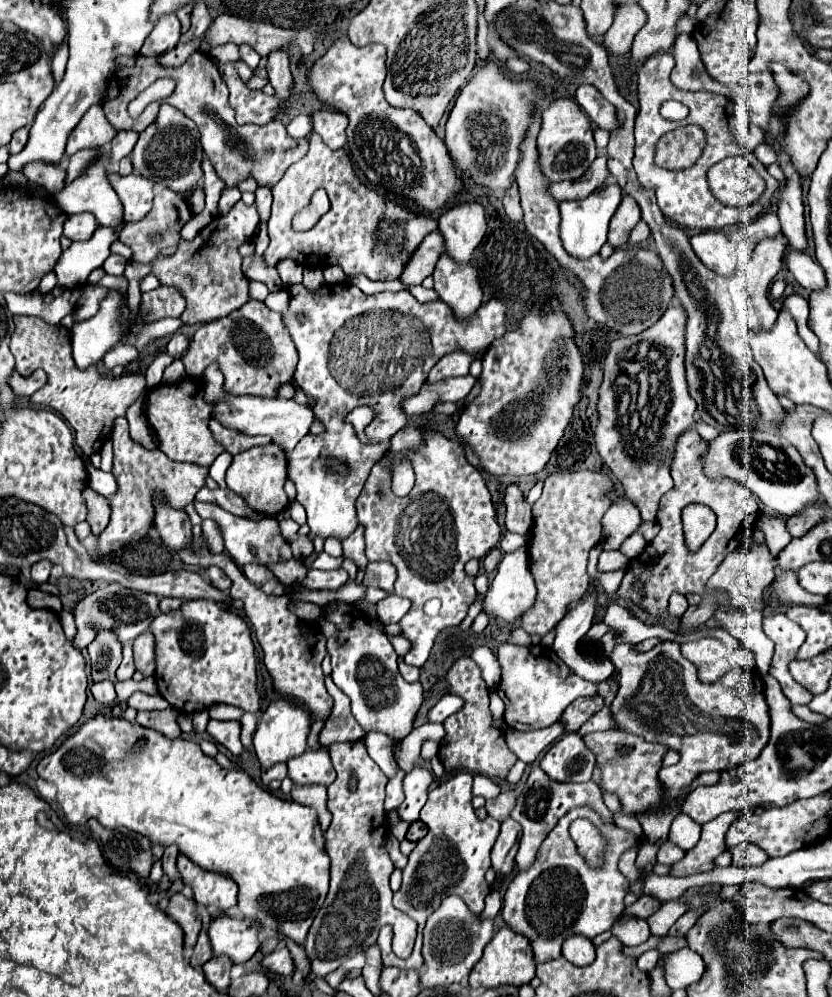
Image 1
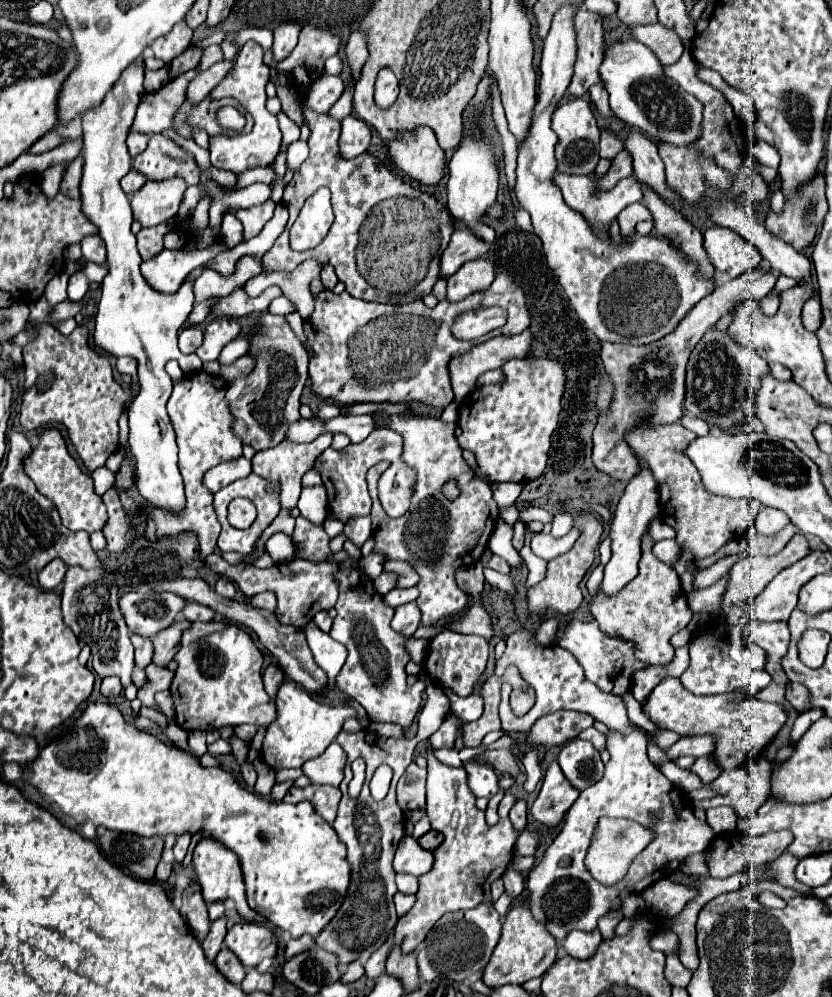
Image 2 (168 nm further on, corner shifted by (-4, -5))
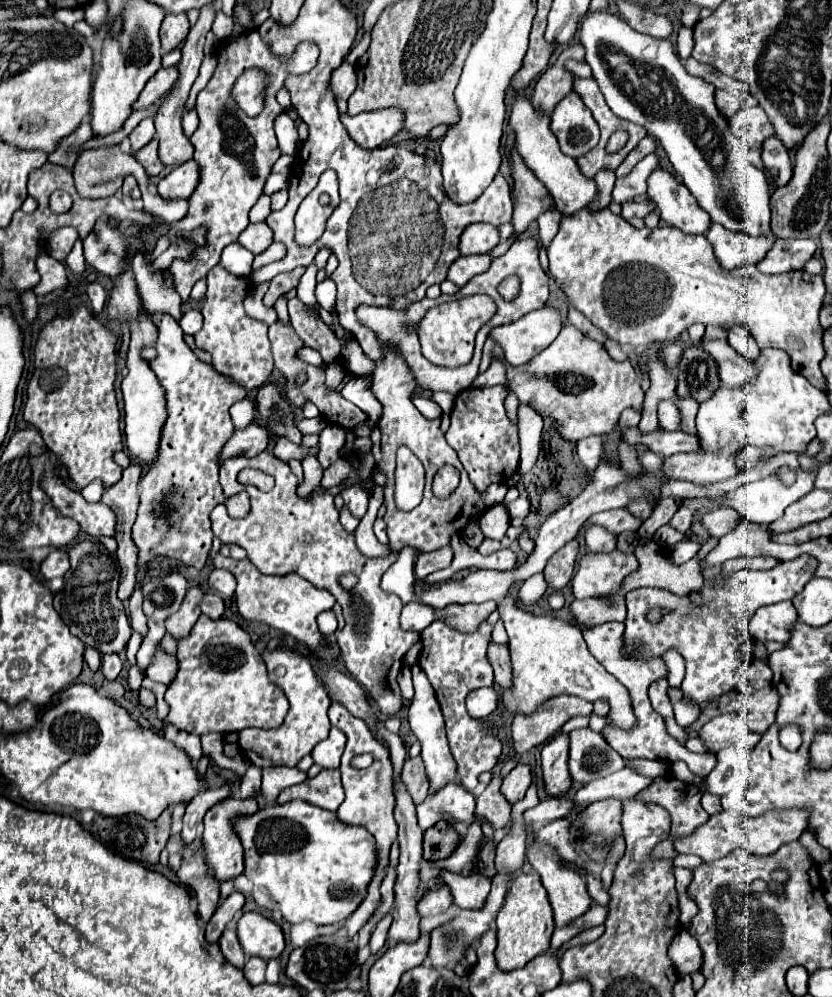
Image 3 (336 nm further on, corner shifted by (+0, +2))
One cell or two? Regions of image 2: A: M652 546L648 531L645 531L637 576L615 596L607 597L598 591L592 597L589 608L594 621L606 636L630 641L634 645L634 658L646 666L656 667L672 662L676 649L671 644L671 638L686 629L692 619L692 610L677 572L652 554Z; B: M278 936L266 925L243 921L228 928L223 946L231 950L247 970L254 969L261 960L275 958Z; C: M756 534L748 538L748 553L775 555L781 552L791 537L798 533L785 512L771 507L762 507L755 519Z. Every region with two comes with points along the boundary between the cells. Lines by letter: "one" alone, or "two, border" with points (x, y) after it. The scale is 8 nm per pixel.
A: one
B: one
C: two, border (790, 523), (772, 535), (756, 533)

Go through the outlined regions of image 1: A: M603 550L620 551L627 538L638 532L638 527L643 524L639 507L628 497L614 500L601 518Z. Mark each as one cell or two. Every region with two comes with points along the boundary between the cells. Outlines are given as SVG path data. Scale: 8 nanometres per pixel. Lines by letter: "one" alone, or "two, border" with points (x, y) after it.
A: one

